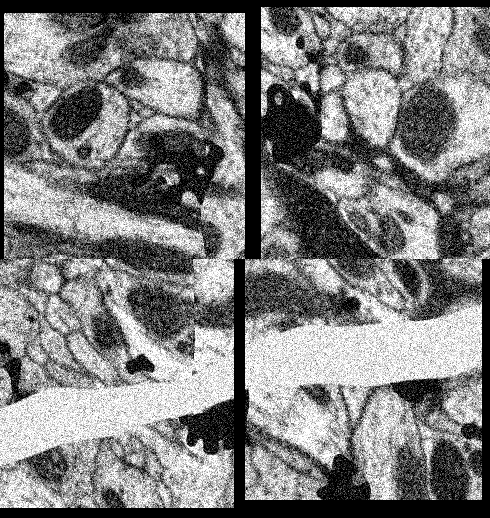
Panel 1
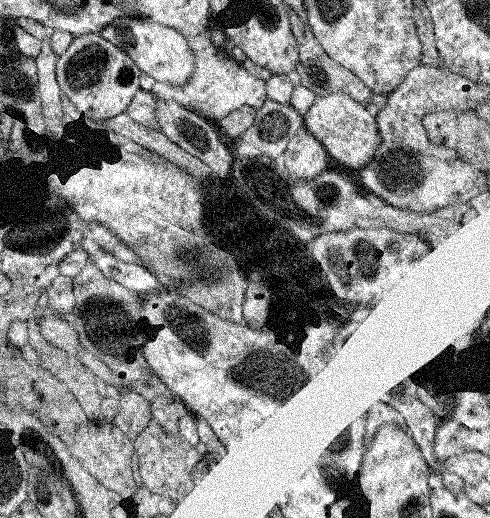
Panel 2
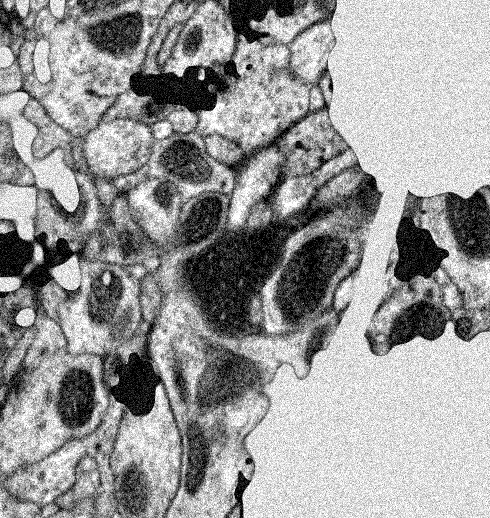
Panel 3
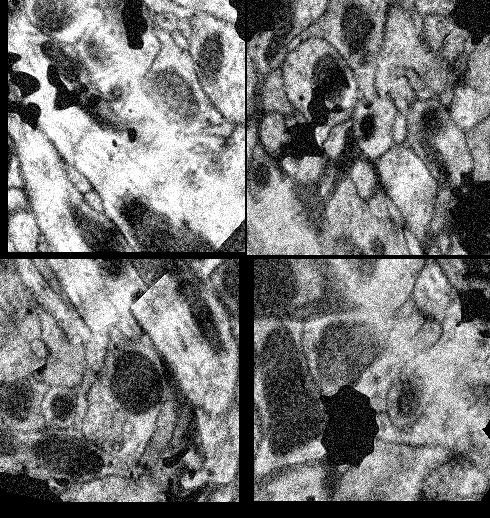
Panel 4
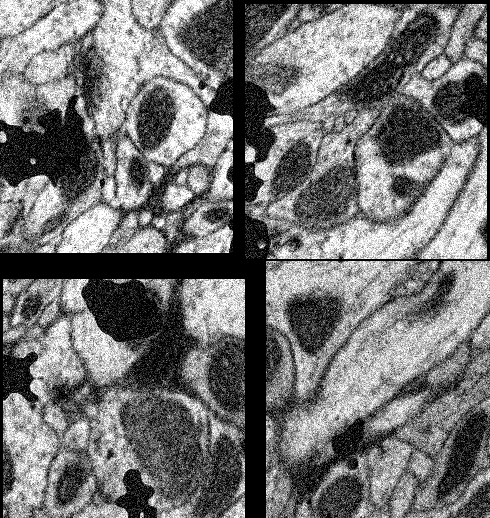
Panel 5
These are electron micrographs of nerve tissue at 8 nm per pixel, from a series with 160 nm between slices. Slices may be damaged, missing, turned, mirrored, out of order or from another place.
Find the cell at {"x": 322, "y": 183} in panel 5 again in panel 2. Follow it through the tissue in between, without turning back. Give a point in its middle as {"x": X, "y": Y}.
{"x": 190, "y": 132}

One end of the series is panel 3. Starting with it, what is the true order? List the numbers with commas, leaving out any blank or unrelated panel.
3, 2, 1, 4, 5

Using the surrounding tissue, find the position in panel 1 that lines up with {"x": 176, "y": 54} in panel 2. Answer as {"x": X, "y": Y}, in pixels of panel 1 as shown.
{"x": 167, "y": 78}

